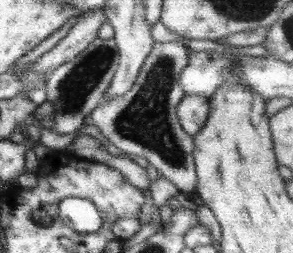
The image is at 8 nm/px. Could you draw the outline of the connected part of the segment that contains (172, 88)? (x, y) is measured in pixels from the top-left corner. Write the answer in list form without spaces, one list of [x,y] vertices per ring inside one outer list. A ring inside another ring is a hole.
[[[154,42],[131,90],[121,97],[104,99],[90,118],[109,142],[127,156],[154,166],[159,175],[175,184],[178,192],[193,193],[197,184],[193,137],[182,129],[176,115],[177,105],[184,97],[179,80],[187,62],[189,52],[183,42]]]

